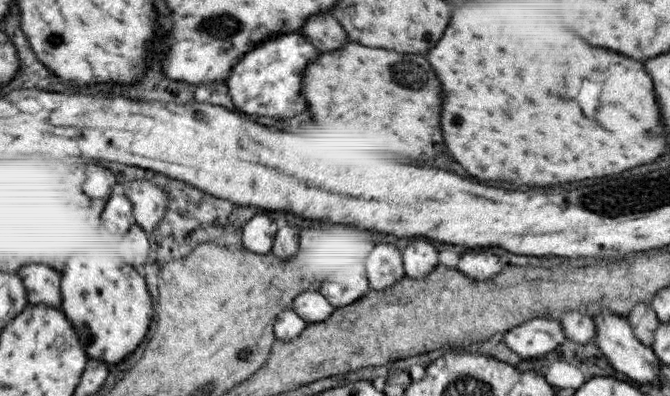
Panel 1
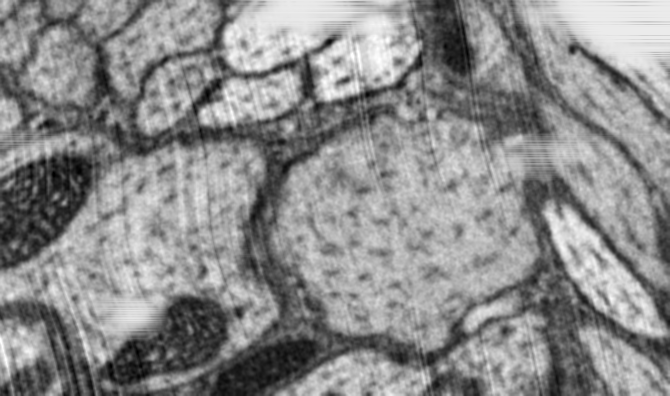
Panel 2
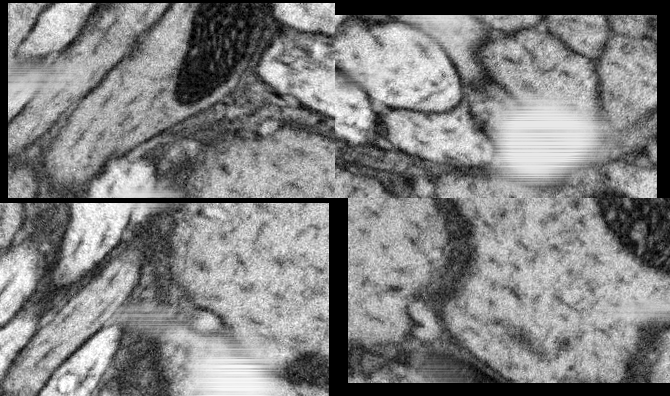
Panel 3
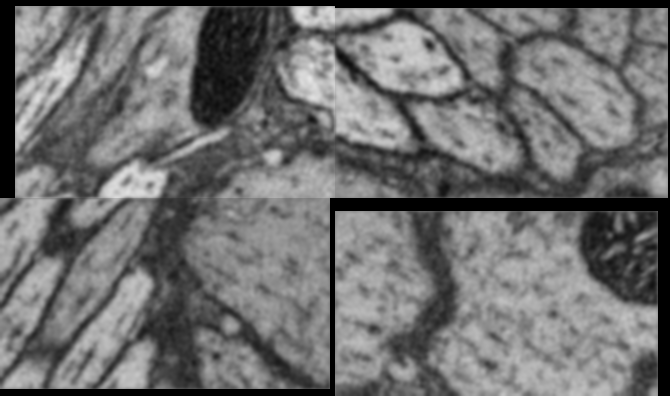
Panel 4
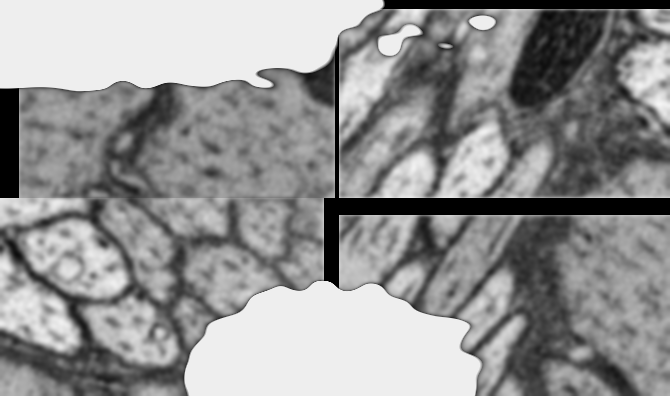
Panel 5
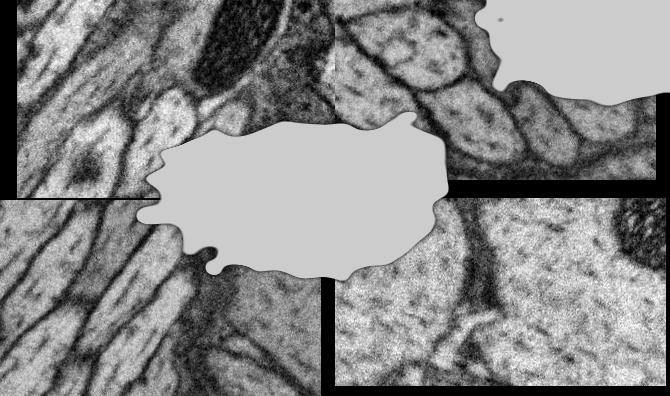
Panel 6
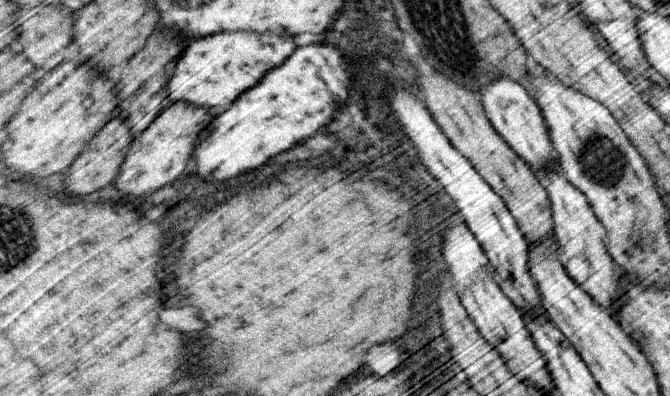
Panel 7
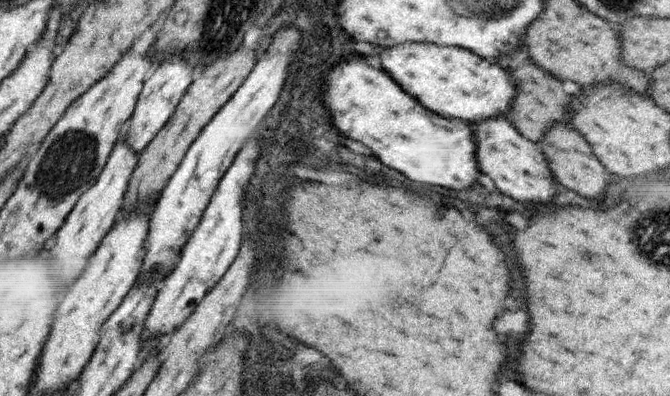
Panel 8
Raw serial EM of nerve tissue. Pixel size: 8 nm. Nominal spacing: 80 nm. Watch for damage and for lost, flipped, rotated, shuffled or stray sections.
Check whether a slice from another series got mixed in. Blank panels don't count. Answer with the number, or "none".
1

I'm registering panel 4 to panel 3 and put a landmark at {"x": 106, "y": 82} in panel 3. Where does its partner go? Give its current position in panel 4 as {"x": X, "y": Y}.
{"x": 121, "y": 93}

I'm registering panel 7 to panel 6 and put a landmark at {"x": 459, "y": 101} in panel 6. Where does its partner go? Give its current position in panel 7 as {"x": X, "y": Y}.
{"x": 189, "y": 115}

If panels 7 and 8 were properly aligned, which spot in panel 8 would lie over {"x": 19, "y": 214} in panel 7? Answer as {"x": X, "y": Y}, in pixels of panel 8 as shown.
{"x": 636, "y": 213}

